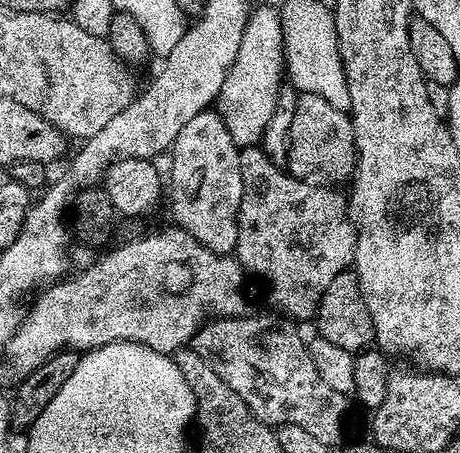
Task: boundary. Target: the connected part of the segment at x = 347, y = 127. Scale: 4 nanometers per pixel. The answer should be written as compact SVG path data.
M302 92L297 97L295 115L290 122L287 171L295 178L307 180L320 174L332 180L351 179L357 166L353 119L347 111L334 107L318 94Z

